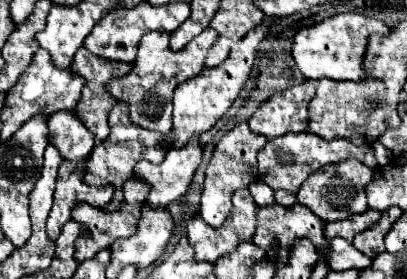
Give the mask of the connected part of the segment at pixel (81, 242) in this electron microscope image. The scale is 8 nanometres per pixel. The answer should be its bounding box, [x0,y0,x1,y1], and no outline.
[72,180,148,262]

